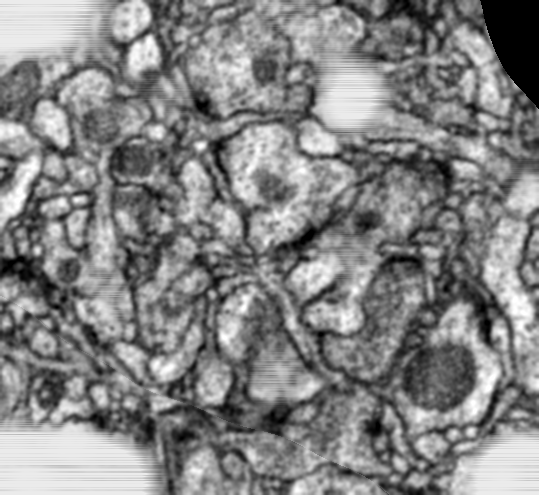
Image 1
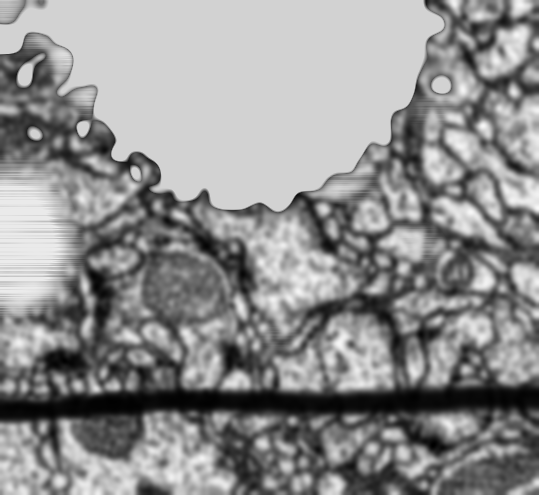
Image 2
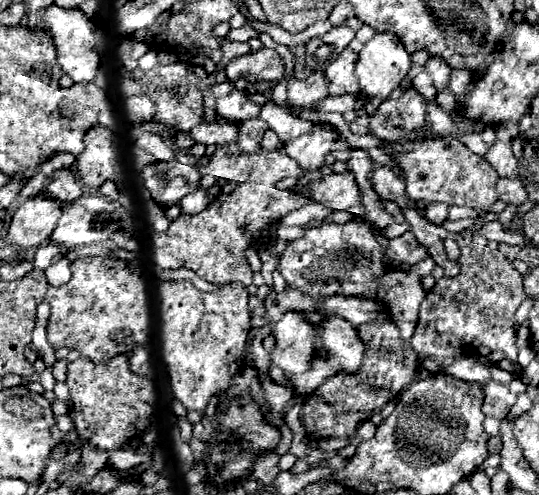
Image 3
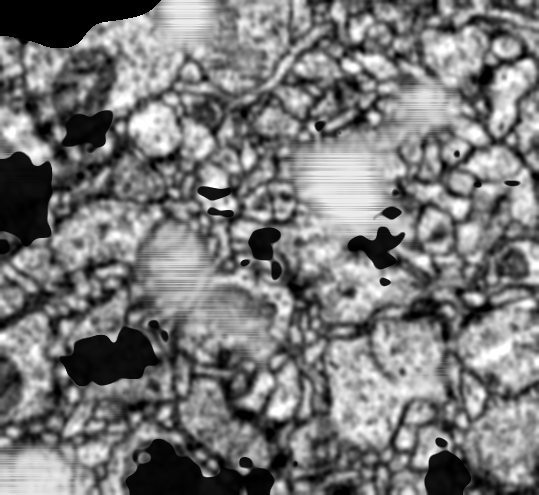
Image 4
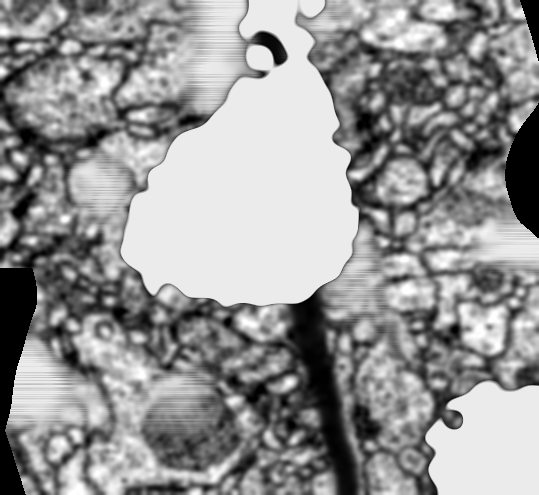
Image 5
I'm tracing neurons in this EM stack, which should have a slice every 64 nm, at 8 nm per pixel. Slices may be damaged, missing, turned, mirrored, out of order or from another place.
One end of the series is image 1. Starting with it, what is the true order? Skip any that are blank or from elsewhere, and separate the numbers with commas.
1, 3, 4, 5, 2

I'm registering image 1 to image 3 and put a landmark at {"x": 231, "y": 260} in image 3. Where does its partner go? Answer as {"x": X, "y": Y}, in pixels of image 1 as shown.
{"x": 224, "y": 241}

